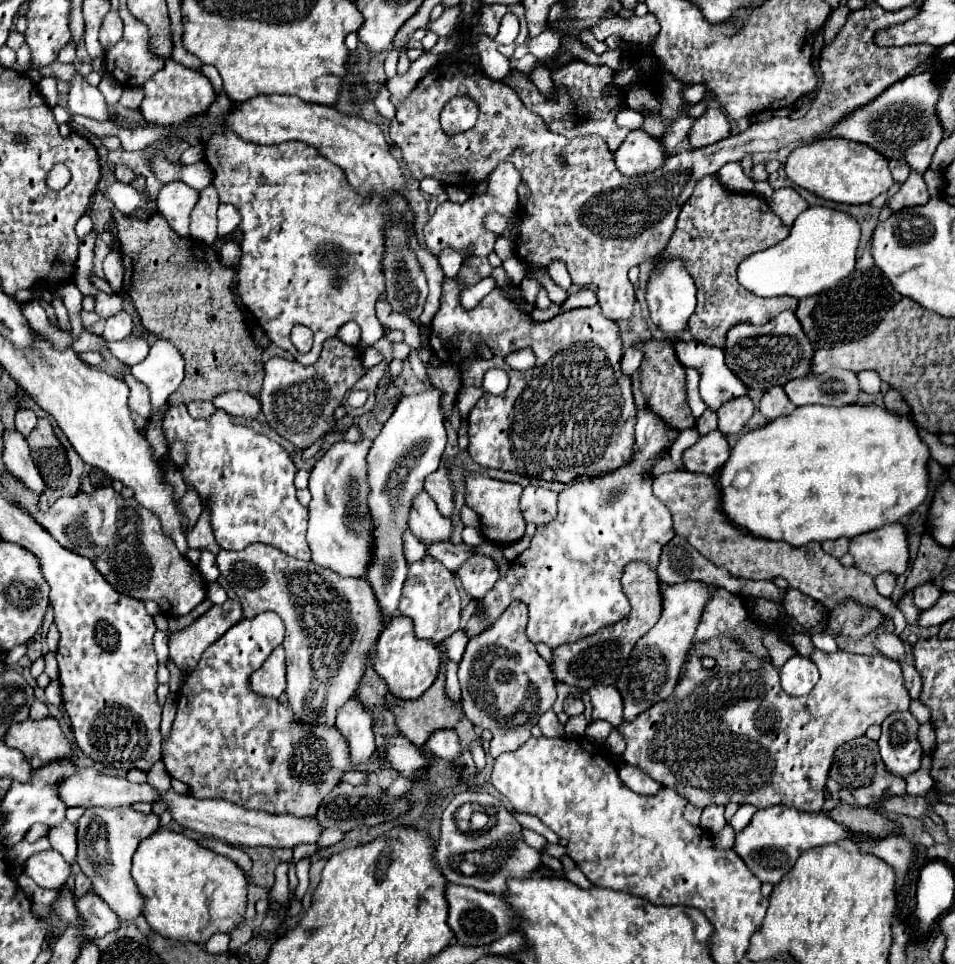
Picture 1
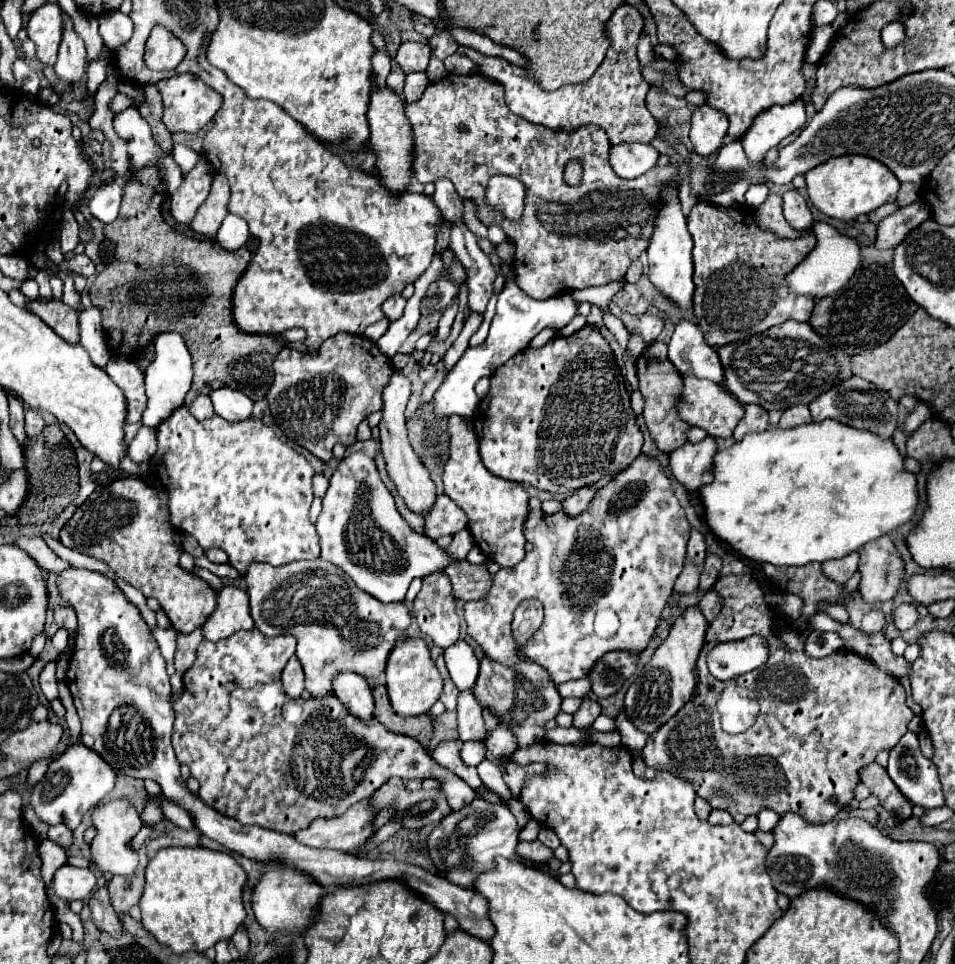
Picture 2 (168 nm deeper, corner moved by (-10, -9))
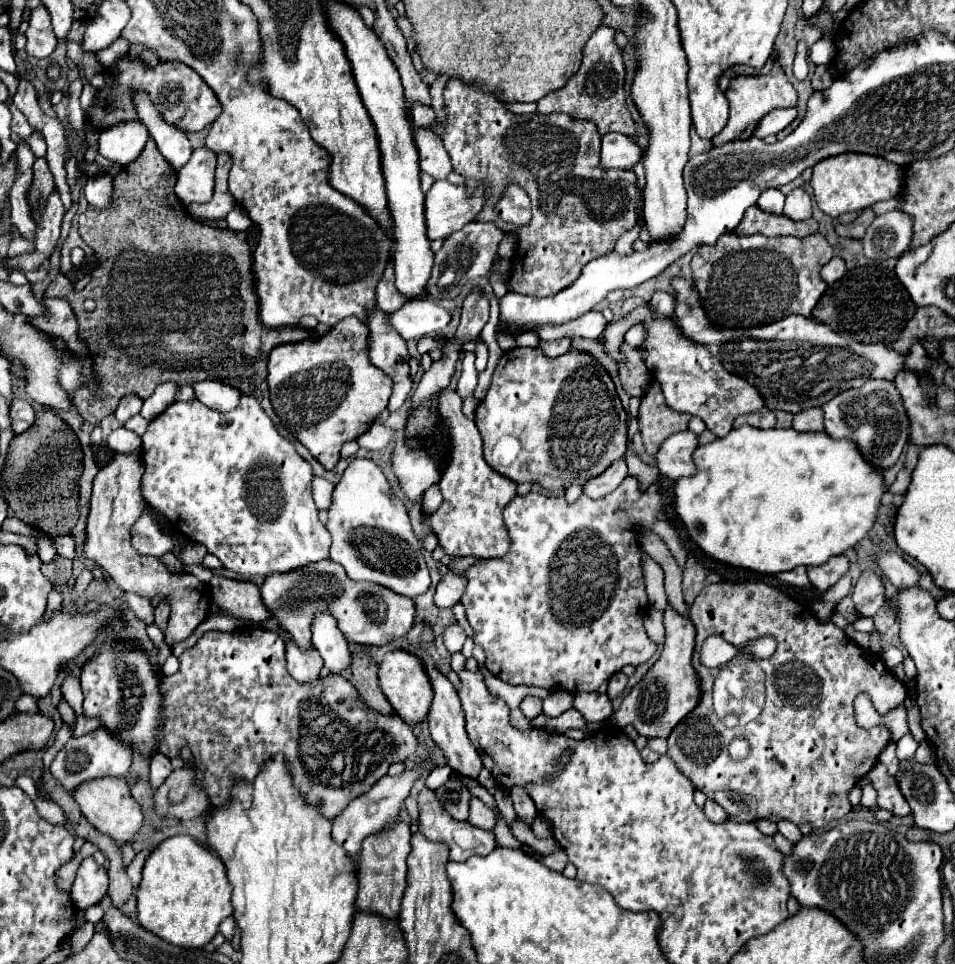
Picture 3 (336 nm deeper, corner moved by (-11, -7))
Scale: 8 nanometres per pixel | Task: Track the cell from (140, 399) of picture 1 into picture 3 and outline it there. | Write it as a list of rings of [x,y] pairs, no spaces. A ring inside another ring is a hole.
[[[125,395],[119,401],[117,409],[115,409],[115,419],[119,423],[127,423],[133,415],[137,415],[141,411],[141,403],[143,403],[141,397],[137,397],[137,395]]]

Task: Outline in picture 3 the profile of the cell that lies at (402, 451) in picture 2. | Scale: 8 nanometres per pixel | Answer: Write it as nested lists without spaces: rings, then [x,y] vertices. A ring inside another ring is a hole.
[[[377,305],[367,311],[369,327],[369,359],[375,367],[383,369],[393,379],[393,395],[389,399],[389,411],[397,411],[407,395],[411,393],[409,377],[409,351],[405,339],[391,327],[389,315],[383,313]]]

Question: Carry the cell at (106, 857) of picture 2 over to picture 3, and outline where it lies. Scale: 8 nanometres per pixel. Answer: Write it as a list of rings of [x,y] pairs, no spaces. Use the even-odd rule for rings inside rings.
[[[119,777],[119,779],[91,779],[91,783],[83,783],[83,787],[77,787],[75,795],[71,795],[71,797],[79,803],[81,813],[87,817],[87,821],[95,829],[113,837],[119,845],[133,839],[133,835],[141,827],[141,821],[143,821],[141,807],[131,797],[127,781],[123,777]]]

